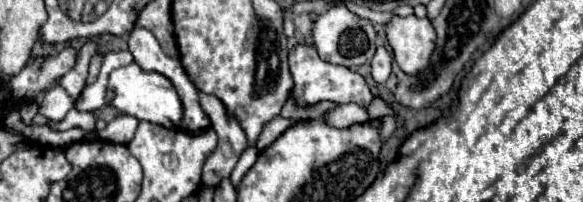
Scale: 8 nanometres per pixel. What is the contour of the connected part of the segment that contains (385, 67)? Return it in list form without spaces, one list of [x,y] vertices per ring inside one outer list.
[[[379,47],[371,61],[371,75],[377,83],[385,83],[391,75],[391,53],[385,47]]]

